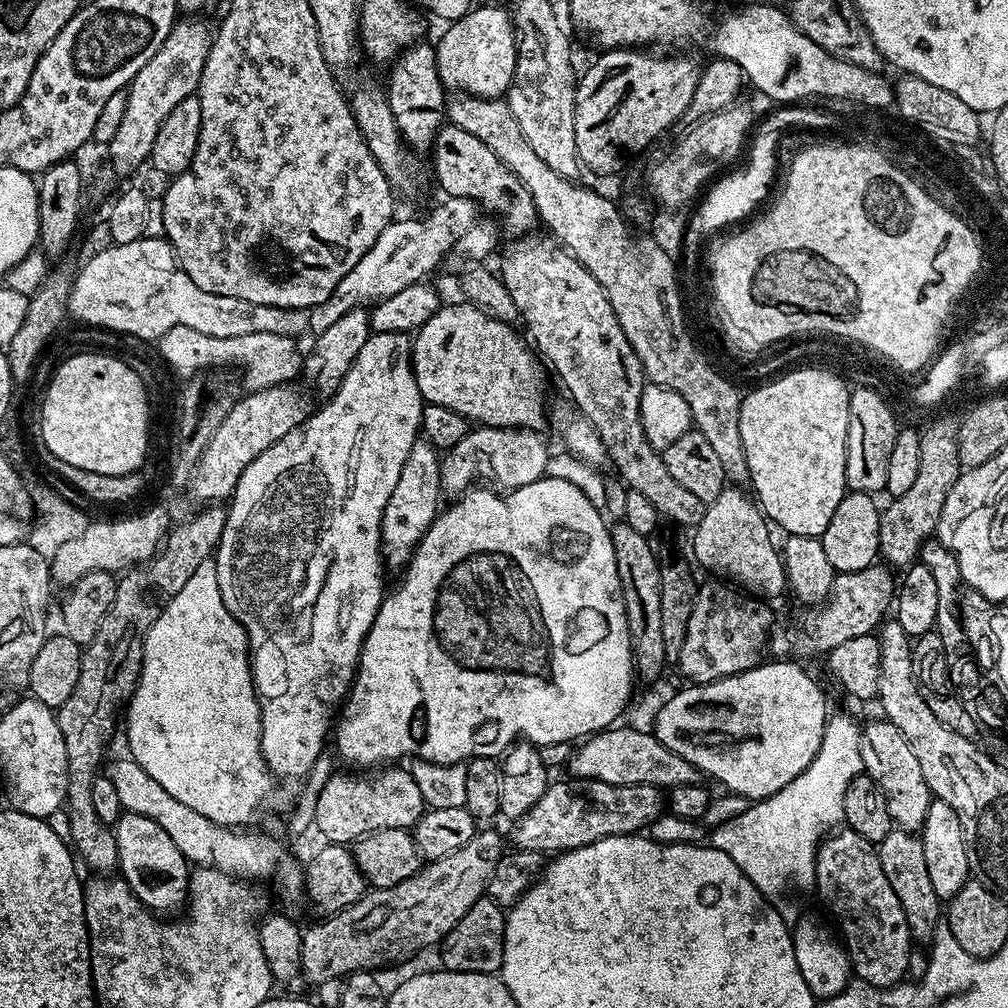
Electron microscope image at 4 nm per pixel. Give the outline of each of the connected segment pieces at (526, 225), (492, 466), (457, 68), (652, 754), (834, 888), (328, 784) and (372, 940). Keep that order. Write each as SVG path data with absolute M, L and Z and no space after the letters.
M445 123L430 149L431 156L436 180L445 197L465 196L476 201L485 213L499 219L505 233L513 232L513 237L519 238L535 229L532 227L538 224L536 206L526 186L518 182L516 175L500 161L494 150L490 150L490 146L486 146L486 142L474 138L474 134L466 134L466 130L458 126Z
M473 427L462 438L462 442L443 453L440 462L443 495L452 496L448 498L459 497L481 482L511 490L544 479L550 449L540 435L539 431L530 428Z
M473 7L463 18L451 21L445 28L448 29L445 30L444 37L434 44L438 74L445 89L469 96L480 96L483 100L503 97L508 87L512 85L518 59L518 33L516 25L512 23L509 9Z
M613 726L605 728L602 732L593 732L579 745L579 747L581 746L580 749L576 748L571 753L566 768L573 772L571 775L575 779L601 780L611 784L649 784L661 790L671 790L687 784L695 784L701 779L702 773L699 769L682 758L681 755L667 749L666 746L662 746L662 742L658 742L658 738L651 731L639 732L636 728L620 727Z
M840 830L829 835L816 851L815 891L820 891L824 904L832 908L832 916L844 935L842 947L848 954L855 979L865 980L875 988L892 988L908 976L908 959L914 950L914 941L906 926L906 914L902 914L902 902L894 894L886 874L882 874L882 862L877 845L851 830Z
M384 766L371 775L356 775L360 776L332 776L321 786L320 792L315 793L314 828L325 836L327 843L348 846L374 830L416 827L426 805L407 767Z
M488 828L477 831L466 846L454 850L454 854L446 854L446 858L438 858L425 863L420 871L416 872L406 882L398 882L398 886L389 888L372 888L365 891L358 902L354 902L348 908L329 915L321 924L312 924L301 931L300 969L303 979L308 979L312 986L326 982L326 978L339 980L348 976L351 972L363 972L365 970L381 970L387 964L396 964L399 960L408 960L415 952L423 948L439 945L454 926L458 926L458 918L474 906L474 902L481 900L486 895L490 874L494 874L494 866L498 866L498 858L504 855L506 845L504 840Z

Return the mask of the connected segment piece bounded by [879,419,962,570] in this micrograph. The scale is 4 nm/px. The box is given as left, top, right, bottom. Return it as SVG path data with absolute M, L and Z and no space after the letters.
M954 419L936 420L928 429L920 432L922 463L918 466L918 479L906 494L891 501L888 512L880 517L880 550L885 565L904 570L917 563L920 550L933 539L932 531L941 527L940 515L946 498L962 471L958 458L958 434L960 425Z

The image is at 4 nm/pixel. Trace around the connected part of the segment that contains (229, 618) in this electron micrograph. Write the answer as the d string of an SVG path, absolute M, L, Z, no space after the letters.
M215 559L202 562L202 566L198 566L198 570L194 570L194 575L190 577L190 582L186 582L186 586L182 586L182 590L178 595L169 602L162 610L162 614L154 622L154 626L150 626L148 633L144 635L144 657L142 658L142 670L140 671L140 680L136 684L136 691L132 693L132 699L126 705L126 713L128 712L128 748L131 759L138 762L138 766L142 766L142 770L146 770L146 774L150 774L150 778L154 778L154 782L158 782L158 786L162 786L162 790L166 790L169 794L174 794L174 798L178 798L178 802L183 802L185 806L190 806L190 810L198 810L198 814L202 814L202 818L210 818L210 822L215 824L226 824L229 826L248 826L252 819L259 814L264 808L264 803L272 796L272 783L274 777L272 771L266 766L264 755L262 754L262 746L260 745L260 703L256 697L256 687L252 684L252 665L250 663L250 653L248 651L248 639L244 633L244 628L236 621L234 614L230 614L230 610L226 610L226 602L222 602L222 594L218 590L218 574L216 573Z

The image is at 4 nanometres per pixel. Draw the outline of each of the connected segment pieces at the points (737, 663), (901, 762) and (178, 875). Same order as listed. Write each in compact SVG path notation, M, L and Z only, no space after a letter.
M710 580L709 584L699 585L694 614L690 614L690 627L678 661L681 674L688 679L685 681L692 684L709 684L757 668L769 651L769 639L774 631L771 603L731 583Z
M886 718L872 720L860 729L860 749L864 772L871 776L873 782L882 790L886 798L886 806L890 806L890 818L897 829L919 833L924 826L926 810L934 799L932 791L926 786L926 778L922 778L922 766L918 766L918 758L914 758L914 750L910 750L910 742Z
M121 812L114 825L116 845L118 846L118 872L130 886L130 890L157 914L172 914L175 908L183 909L188 898L188 878L190 862L170 842L170 834L158 826L151 818L142 818L142 814Z

